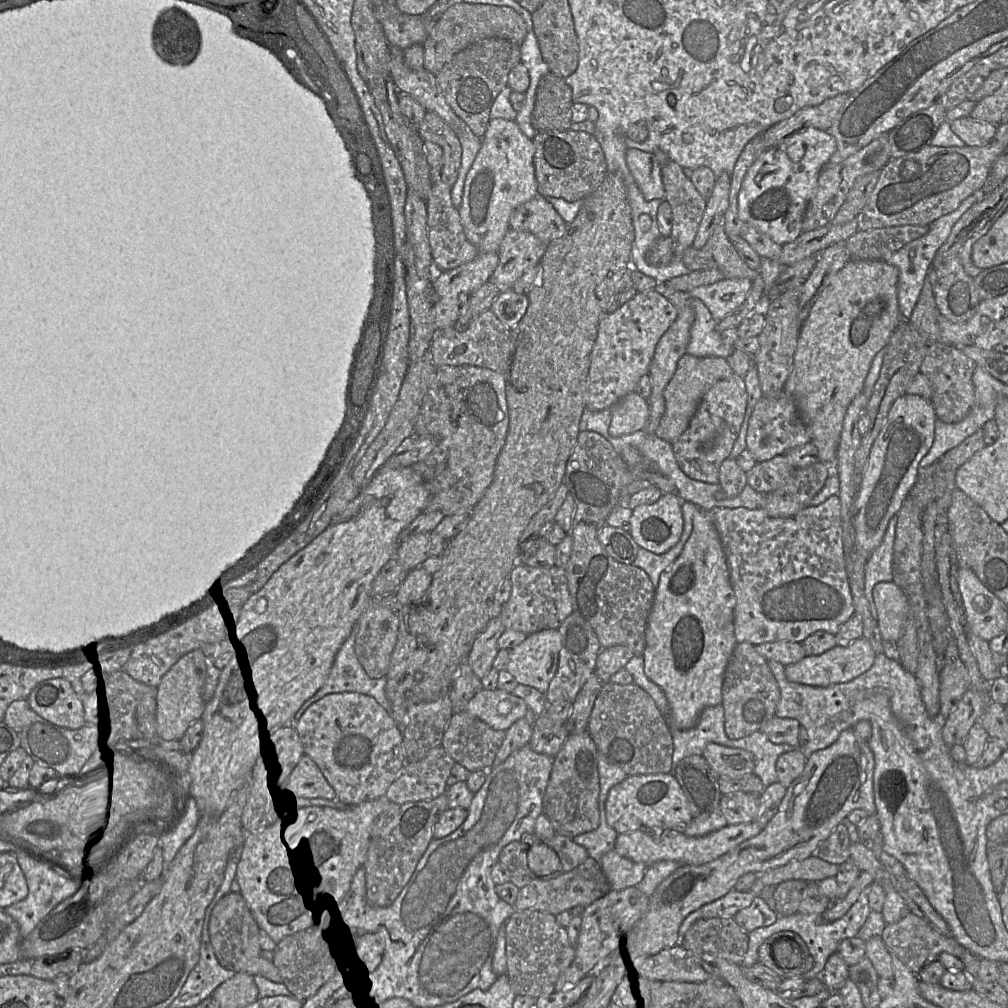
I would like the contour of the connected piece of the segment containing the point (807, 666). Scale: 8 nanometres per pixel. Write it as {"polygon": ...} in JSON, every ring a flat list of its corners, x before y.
{"polygon":[[861,637,846,646,836,645,820,655,805,656,797,663,785,666,786,678,794,683,816,687,827,687,846,683,869,670,875,660,876,652,870,642]]}

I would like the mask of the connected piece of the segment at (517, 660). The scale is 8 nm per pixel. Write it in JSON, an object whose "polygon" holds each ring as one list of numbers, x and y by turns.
{"polygon":[[544,629,530,635,511,649,507,671,519,684,547,692,555,676,562,636,558,629]]}

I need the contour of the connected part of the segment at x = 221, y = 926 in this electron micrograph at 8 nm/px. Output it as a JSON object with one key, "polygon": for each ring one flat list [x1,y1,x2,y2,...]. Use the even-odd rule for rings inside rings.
{"polygon":[[236,879,233,880,229,892,224,895,214,906,210,915,209,935,211,944,214,947,215,954,219,963,226,969,235,973,244,972,251,976,263,976,273,982,283,983,283,978,272,960,262,955,262,950,268,951,260,947,259,944,260,927,253,917,244,897,240,892,240,887]]}

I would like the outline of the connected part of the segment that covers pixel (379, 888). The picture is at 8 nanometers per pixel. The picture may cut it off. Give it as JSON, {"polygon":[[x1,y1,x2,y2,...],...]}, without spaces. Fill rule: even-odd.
{"polygon":[[443,793,430,801,392,804,374,821,363,864,366,899,371,907,387,907,396,900,433,839,433,829,437,819,447,808,447,795]]}

